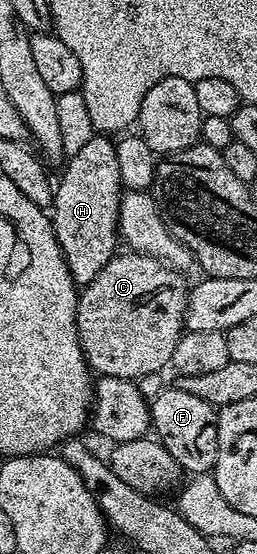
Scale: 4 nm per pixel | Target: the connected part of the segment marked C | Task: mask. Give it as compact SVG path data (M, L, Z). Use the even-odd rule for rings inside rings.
M117 252L89 285L79 290L76 330L84 359L93 374L136 381L144 376L159 374L171 366L174 347L178 347L178 339L185 332L184 312L190 285L184 282L185 274L181 270L144 253L125 252Z

